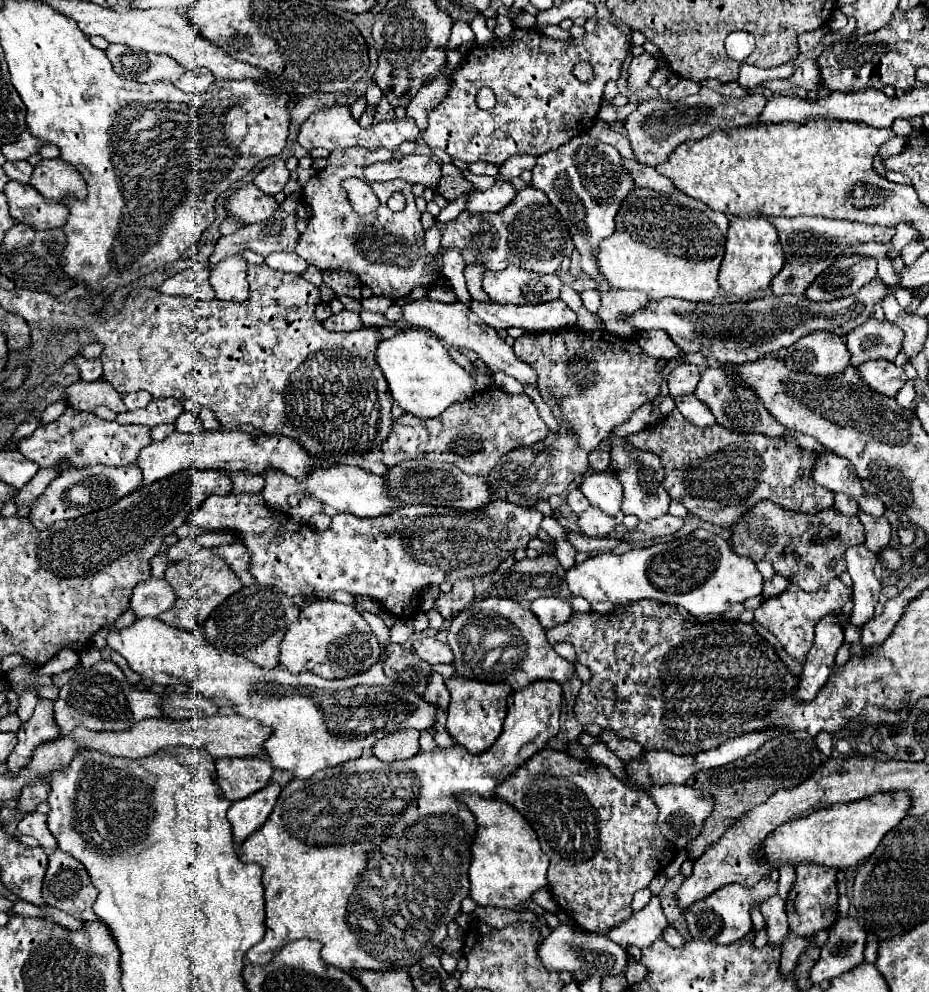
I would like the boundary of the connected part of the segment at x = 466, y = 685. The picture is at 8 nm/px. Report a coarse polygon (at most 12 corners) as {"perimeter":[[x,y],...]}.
{"perimeter":[[446,681],[448,733],[470,753],[500,735],[508,683]]}

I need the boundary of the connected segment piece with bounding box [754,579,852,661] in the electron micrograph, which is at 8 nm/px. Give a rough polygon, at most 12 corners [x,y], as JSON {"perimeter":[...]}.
{"perimeter":[[840,579],[806,593],[790,583],[762,601],[754,619],[804,661],[814,625],[842,609]]}

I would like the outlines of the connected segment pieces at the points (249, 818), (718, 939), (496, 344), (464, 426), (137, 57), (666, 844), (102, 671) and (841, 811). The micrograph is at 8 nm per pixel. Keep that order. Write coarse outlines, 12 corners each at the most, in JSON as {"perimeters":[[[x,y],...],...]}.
{"perimeters":[[[270,781],[248,799],[232,803],[234,841],[260,829],[280,795]],[[720,887],[684,909],[692,939],[720,945],[752,929],[752,901],[778,893],[752,889]],[[406,299],[408,325],[538,387],[536,371],[464,303]],[[496,387],[440,419],[402,415],[390,467],[434,459],[488,475],[548,435],[528,395]],[[110,45],[116,75],[138,83],[176,81],[184,67],[168,55]],[[538,751],[496,787],[604,935],[676,855],[650,795]],[[114,661],[74,669],[54,701],[60,737],[160,719]],[[908,791],[838,803],[778,827],[776,869],[848,869],[908,815]]]}

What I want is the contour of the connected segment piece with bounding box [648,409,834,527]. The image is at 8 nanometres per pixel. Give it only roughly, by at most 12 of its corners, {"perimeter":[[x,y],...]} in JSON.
{"perimeter":[[652,425],[664,489],[734,527],[758,501],[818,513],[816,453],[796,437]]}

